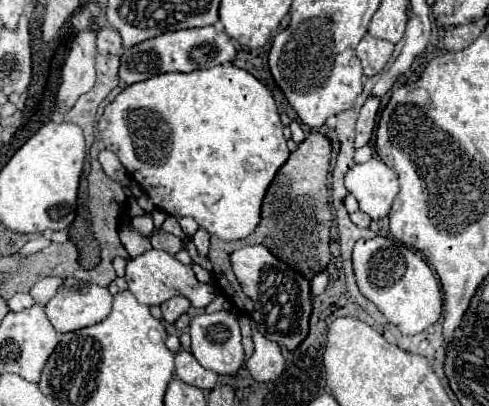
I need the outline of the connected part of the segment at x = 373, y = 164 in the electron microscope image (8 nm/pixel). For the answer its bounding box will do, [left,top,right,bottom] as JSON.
[345,158,399,220]

